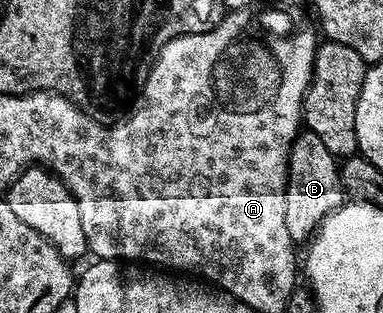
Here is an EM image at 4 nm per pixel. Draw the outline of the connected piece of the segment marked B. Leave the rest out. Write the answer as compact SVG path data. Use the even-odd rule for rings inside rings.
M309 132L299 133L297 140L290 145L284 196L284 224L288 224L290 241L295 244L305 243L323 220L343 202L342 175L336 156L324 148L320 136Z

